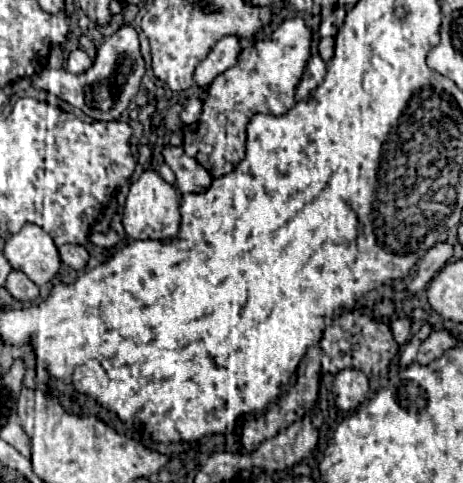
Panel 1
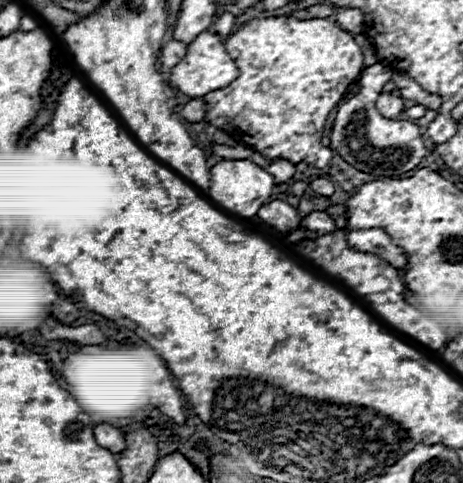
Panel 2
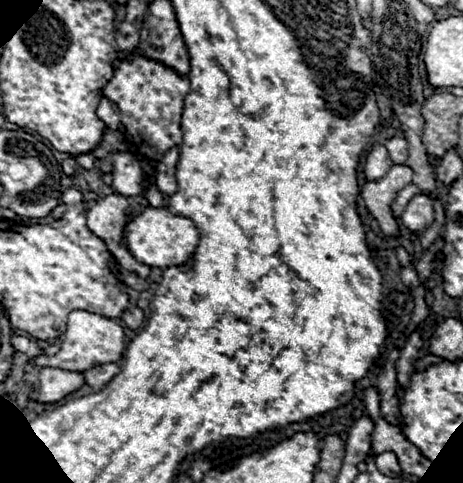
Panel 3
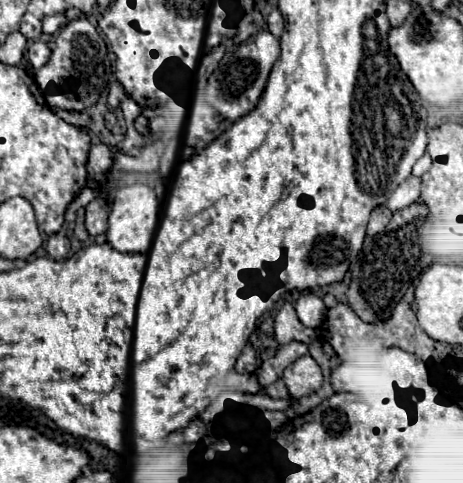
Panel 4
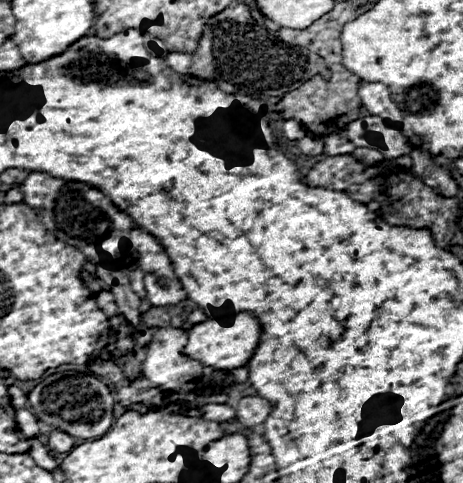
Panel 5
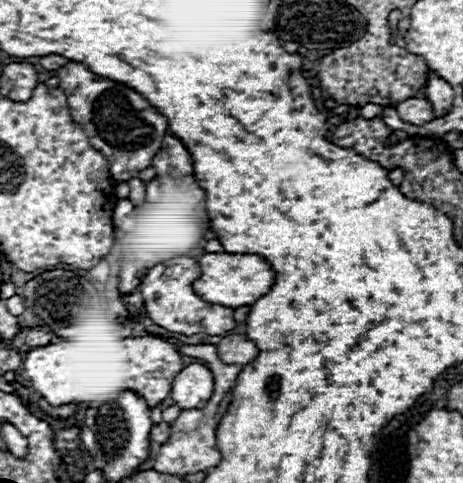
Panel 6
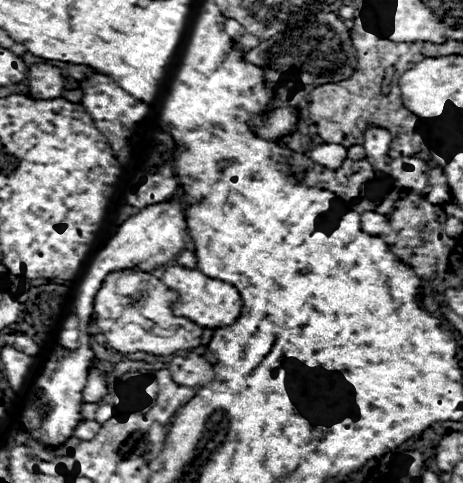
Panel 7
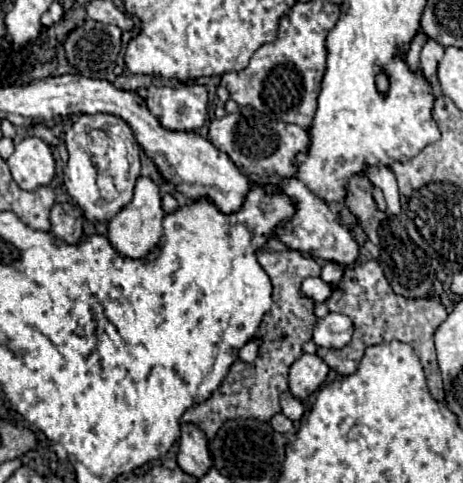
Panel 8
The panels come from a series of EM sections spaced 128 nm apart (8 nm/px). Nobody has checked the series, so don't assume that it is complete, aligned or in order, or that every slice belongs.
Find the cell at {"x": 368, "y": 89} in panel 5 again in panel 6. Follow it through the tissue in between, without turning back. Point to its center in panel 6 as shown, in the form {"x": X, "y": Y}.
{"x": 440, "y": 92}

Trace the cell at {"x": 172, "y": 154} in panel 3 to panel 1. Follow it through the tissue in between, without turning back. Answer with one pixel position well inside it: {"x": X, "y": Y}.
{"x": 191, "y": 178}

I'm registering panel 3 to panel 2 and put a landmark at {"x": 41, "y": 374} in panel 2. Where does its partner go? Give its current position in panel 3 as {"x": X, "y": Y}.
{"x": 448, "y": 240}

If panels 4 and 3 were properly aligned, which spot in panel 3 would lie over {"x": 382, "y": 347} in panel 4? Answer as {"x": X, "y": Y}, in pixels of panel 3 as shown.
{"x": 453, "y": 136}

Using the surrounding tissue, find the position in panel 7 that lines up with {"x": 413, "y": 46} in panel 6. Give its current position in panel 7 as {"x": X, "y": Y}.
{"x": 413, "y": 102}

